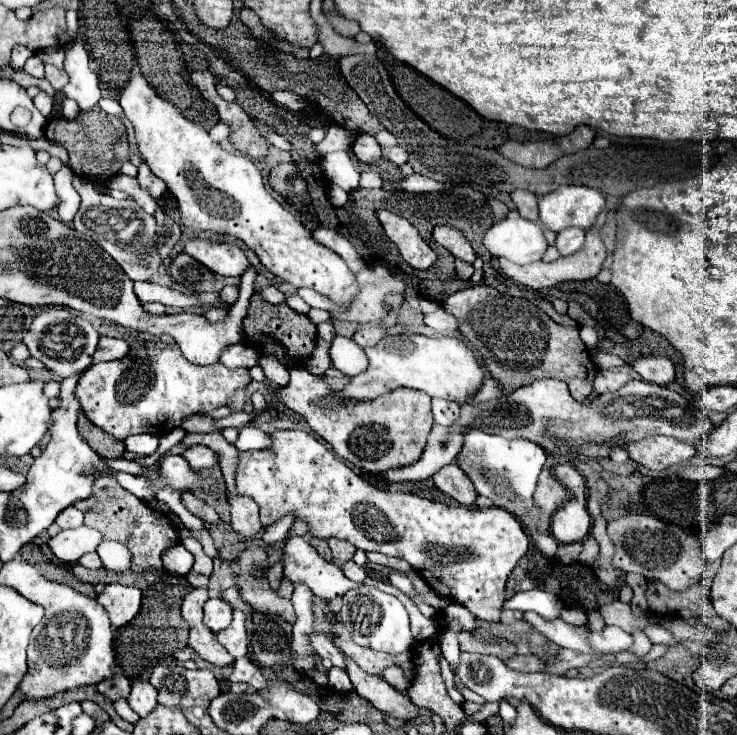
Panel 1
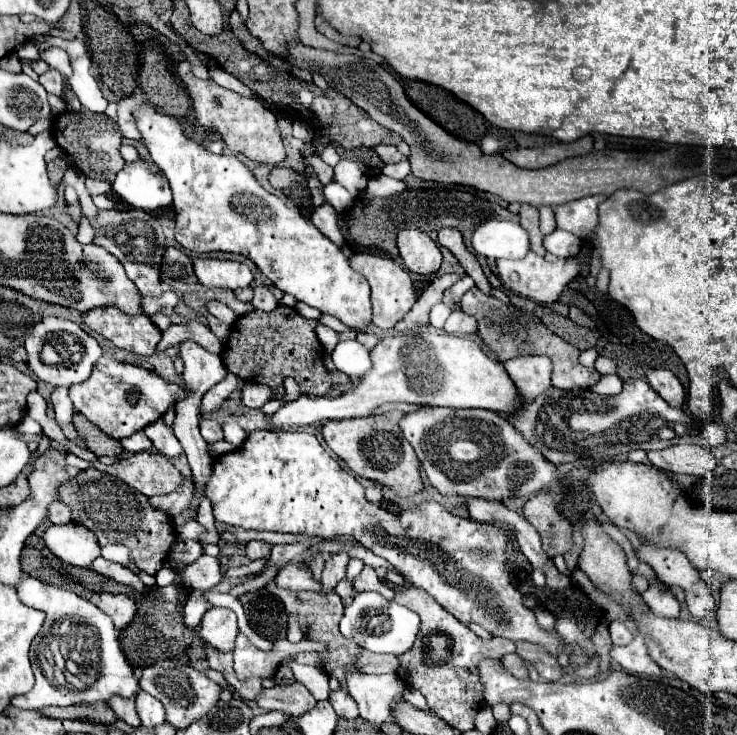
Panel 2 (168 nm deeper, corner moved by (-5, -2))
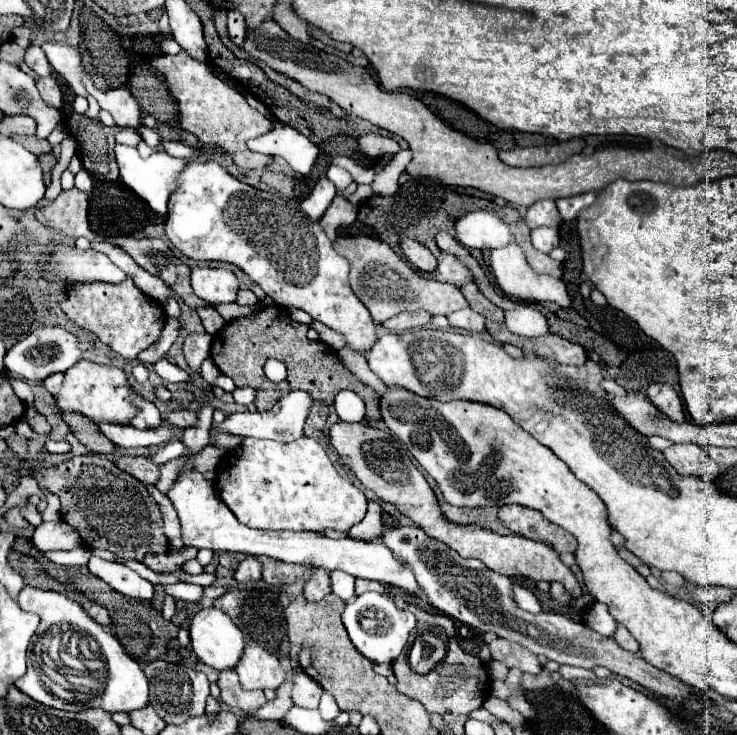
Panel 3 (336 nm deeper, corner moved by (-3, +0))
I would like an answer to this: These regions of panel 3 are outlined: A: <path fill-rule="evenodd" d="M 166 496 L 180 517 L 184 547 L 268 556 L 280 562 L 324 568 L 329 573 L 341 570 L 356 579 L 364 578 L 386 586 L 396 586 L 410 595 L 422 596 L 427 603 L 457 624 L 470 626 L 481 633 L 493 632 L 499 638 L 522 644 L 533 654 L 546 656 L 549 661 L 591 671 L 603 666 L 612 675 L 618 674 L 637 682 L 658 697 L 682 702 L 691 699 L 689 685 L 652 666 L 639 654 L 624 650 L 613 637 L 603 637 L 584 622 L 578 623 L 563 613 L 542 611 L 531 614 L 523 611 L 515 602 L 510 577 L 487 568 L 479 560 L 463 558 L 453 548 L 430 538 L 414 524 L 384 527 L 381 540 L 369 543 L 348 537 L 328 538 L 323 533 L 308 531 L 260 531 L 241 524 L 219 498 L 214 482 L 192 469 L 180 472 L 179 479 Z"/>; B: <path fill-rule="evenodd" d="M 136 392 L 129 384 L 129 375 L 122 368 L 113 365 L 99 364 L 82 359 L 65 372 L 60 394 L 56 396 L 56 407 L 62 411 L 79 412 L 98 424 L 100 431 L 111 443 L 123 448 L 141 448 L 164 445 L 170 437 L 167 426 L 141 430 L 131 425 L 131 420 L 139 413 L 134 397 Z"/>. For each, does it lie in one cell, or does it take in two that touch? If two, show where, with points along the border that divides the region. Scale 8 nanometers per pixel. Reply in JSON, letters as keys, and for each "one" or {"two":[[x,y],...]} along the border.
{"A":{"two":[[380,540],[411,570],[421,595]]},"B":{"two":[[98,425],[103,420],[108,423],[130,425]]}}

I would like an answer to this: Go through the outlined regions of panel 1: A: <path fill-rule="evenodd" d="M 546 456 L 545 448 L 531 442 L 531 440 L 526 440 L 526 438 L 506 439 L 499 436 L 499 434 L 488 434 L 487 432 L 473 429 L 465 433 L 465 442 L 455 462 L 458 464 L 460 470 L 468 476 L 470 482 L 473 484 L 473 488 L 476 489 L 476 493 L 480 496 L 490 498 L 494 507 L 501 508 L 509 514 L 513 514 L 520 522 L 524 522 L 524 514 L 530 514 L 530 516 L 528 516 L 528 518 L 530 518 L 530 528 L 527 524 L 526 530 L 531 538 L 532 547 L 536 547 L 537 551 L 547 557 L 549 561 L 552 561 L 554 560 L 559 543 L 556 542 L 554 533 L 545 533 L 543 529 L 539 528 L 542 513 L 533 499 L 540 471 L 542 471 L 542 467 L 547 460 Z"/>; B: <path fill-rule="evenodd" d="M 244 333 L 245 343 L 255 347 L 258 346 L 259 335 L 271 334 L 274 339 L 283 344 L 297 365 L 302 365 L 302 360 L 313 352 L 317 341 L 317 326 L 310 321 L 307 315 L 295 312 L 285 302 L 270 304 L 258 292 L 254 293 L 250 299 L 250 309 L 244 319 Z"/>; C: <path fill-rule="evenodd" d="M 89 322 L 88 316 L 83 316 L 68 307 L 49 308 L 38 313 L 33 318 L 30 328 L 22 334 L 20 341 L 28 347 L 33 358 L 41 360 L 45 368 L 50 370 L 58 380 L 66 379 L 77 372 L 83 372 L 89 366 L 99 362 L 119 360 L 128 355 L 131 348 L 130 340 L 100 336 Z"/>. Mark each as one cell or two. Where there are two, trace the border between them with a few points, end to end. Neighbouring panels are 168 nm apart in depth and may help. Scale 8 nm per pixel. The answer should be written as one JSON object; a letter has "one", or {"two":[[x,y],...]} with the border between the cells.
{"A":"one","B":"one","C":{"two":[[101,337],[92,354],[93,363]]}}

